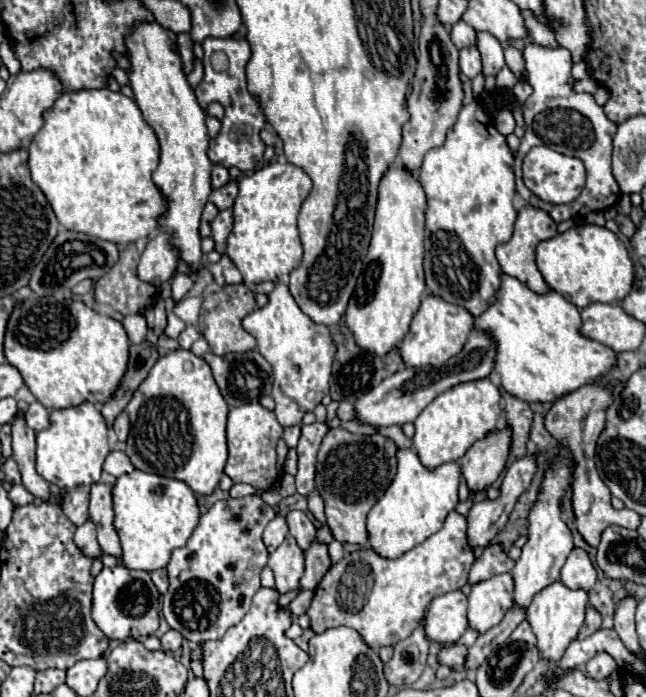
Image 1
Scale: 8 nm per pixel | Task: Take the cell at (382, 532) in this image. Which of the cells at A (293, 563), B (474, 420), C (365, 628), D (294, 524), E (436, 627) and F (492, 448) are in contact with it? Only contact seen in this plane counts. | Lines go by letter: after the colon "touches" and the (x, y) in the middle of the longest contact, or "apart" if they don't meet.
A: apart
B: touches (425, 465)
C: touches (415, 545)
D: apart
E: apart
F: touches (460, 469)

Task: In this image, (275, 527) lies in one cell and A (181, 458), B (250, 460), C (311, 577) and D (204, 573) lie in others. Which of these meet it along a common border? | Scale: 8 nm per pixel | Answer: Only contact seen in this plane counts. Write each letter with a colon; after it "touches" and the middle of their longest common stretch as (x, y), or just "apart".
A: apart
B: apart
C: apart
D: touches (262, 534)

